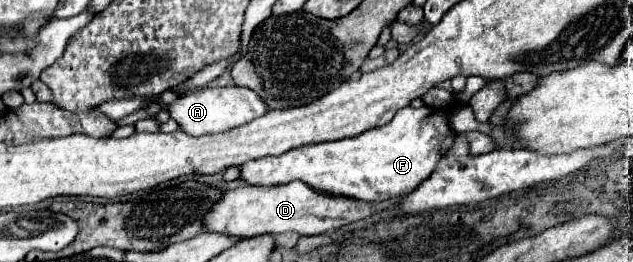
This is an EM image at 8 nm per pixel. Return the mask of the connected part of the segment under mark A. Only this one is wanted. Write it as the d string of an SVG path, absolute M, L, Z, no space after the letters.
M227 86L227 88L203 88L203 90L183 92L173 104L167 106L167 112L183 132L193 136L203 136L203 134L217 134L247 124L249 120L263 116L267 112L267 106L253 90Z

